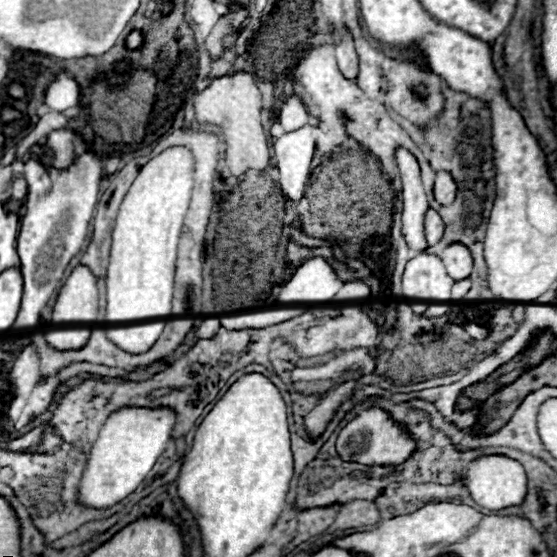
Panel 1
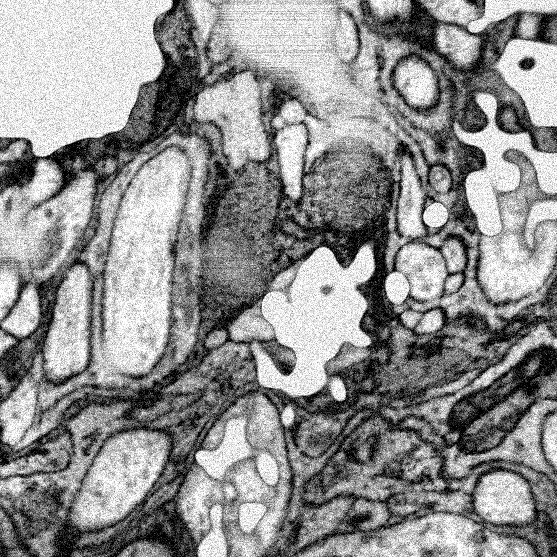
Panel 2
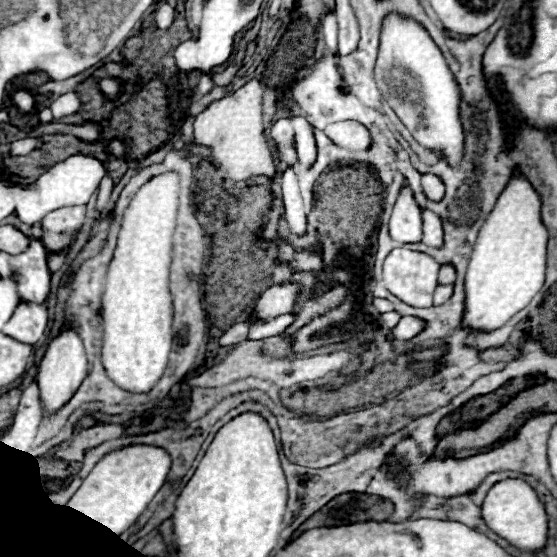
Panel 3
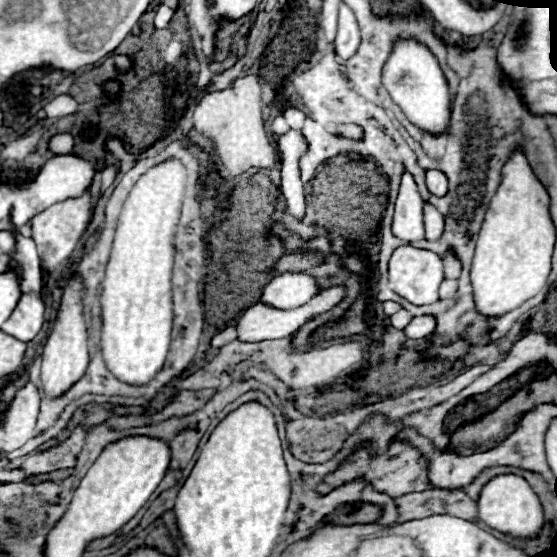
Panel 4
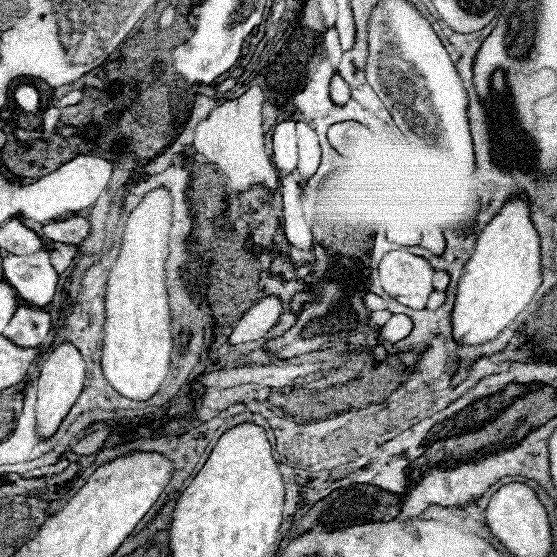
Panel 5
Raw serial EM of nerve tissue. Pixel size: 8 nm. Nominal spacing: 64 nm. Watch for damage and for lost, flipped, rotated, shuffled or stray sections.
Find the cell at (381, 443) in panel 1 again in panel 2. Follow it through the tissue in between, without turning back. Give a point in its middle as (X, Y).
(363, 449)

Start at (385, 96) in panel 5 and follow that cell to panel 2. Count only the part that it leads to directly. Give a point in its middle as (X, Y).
(414, 80)

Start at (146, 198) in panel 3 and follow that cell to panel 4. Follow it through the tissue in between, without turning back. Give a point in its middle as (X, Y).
(137, 286)

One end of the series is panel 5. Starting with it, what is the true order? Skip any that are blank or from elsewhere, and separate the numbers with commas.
5, 3, 4, 2, 1

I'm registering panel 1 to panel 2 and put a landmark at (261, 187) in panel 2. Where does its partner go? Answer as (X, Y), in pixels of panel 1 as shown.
(262, 201)

